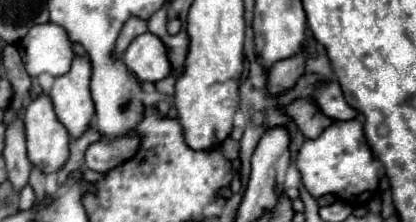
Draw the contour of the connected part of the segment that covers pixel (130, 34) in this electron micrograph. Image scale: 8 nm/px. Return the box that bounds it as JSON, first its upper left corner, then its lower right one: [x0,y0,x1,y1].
[113,17,147,59]

